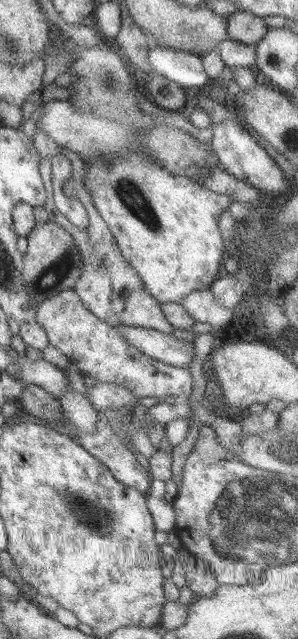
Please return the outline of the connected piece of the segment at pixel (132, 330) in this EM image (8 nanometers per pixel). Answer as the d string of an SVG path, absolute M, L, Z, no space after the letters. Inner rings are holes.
M134 326L117 328L126 337L126 343L153 360L182 369L189 369L195 360L194 343L187 337L178 339L173 334L164 336L160 331Z

